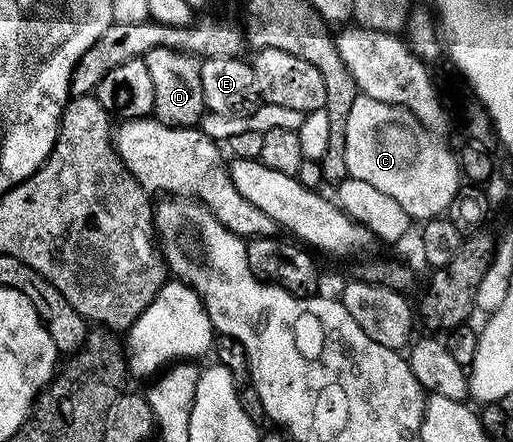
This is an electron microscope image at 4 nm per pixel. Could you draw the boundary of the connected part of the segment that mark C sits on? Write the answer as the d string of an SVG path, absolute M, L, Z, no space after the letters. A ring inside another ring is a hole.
M359 95L351 107L351 115L347 115L347 171L349 176L355 179L363 179L363 183L371 183L371 187L383 191L383 195L391 195L391 199L395 199L395 203L399 203L399 207L403 207L403 211L407 211L407 215L411 219L417 220L418 217L418 222L424 223L430 217L440 217L448 210L451 199L455 199L457 190L463 184L463 178L461 176L461 166L457 164L454 150L449 150L437 137L440 136L436 132L426 129L425 125L419 123L419 119L415 119L408 109L391 103L379 103L375 99Z

